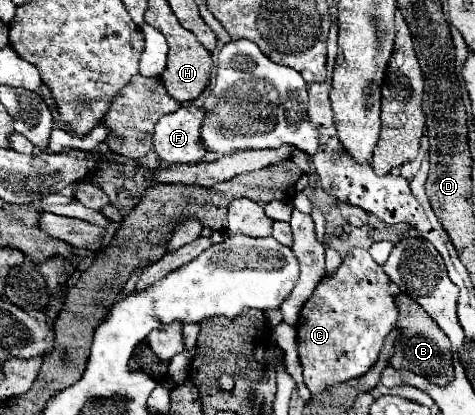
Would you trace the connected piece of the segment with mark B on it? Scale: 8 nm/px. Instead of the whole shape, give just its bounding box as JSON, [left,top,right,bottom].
[390,295,454,385]

